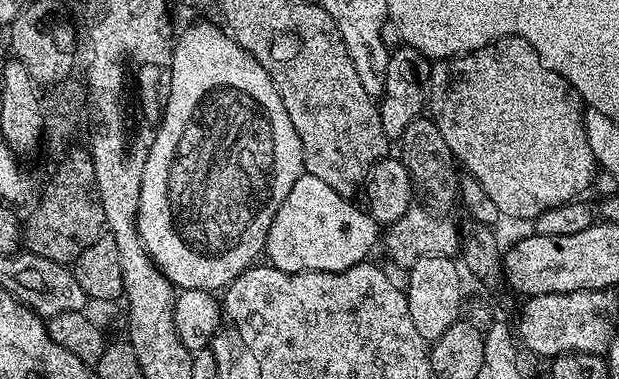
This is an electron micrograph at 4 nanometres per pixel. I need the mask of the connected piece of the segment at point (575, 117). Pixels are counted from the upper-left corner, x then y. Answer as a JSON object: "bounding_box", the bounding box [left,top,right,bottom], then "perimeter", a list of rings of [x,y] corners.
{"bounding_box":[428,37,596,223],"perimeter":[[[501,37],[490,45],[480,47],[471,53],[462,53],[459,57],[438,59],[430,66],[430,84],[428,86],[428,117],[433,125],[440,129],[444,140],[451,148],[454,160],[469,176],[476,178],[480,187],[488,191],[488,199],[496,203],[499,214],[505,217],[519,217],[526,223],[533,222],[535,217],[540,216],[557,205],[563,205],[569,201],[581,198],[582,192],[589,190],[594,184],[596,174],[596,162],[594,152],[588,145],[588,135],[585,133],[585,115],[582,97],[573,87],[567,83],[556,71],[544,67],[540,55],[524,39],[519,37]]]}

